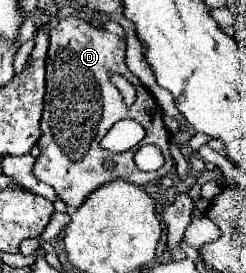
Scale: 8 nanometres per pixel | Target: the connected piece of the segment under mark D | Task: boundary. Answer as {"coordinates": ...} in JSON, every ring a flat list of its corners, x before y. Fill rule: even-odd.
{"coordinates":[[68,17,58,21,50,31,50,45,48,45,48,59,46,59,46,97,44,97,44,115,42,115,42,137,38,139,40,145,40,157,34,165,34,175,50,185,58,197,72,209,78,209,92,191,100,189,102,185,126,179,134,185,146,185,150,181,158,181,164,177,172,165,174,159,168,149,170,135,162,123,162,111,146,91,146,87,134,77,126,63,126,41,106,29,98,29,78,17],[112,73,124,75,136,89,136,101,126,107,122,103,120,91,110,81],[118,119,134,119,144,129,146,135,140,145,134,149,114,155,104,149,100,149,98,141,108,133,108,129],[152,143,160,147,164,155,164,165,158,171,144,173,134,163,134,153,146,145]]}

